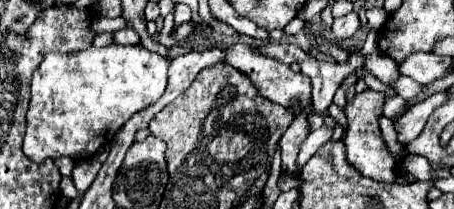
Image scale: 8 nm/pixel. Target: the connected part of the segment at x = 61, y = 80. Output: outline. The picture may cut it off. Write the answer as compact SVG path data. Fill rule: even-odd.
M110 44L74 54L48 50L32 76L32 96L26 114L22 152L36 164L46 158L70 156L74 162L92 158L100 146L136 112L152 106L166 90L168 60L144 46Z

